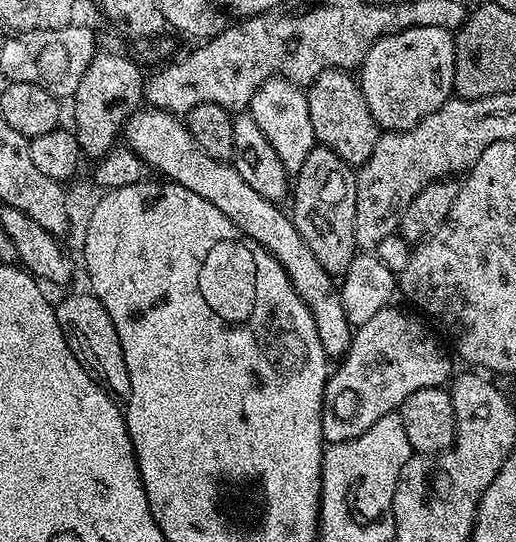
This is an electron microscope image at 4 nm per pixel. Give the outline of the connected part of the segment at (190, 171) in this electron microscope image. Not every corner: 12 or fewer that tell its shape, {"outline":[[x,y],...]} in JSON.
{"outline":[[138,109],[123,142],[162,179],[215,204],[273,254],[344,358],[355,327],[292,217],[184,121]]}

